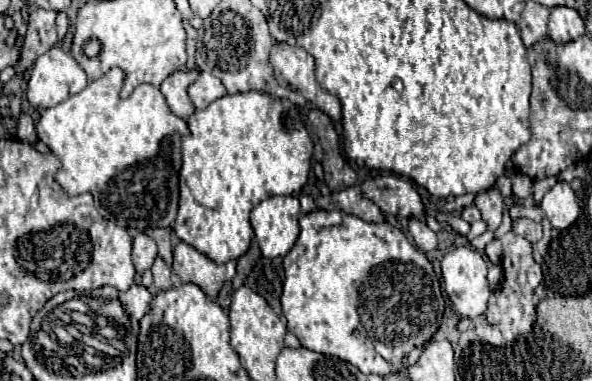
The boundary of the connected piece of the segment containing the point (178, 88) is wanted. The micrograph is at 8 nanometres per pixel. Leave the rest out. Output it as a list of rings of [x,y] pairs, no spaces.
[[[198,69],[186,73],[186,71],[174,71],[162,85],[160,91],[170,107],[170,111],[174,115],[178,115],[180,119],[188,119],[194,113],[194,105],[190,103],[186,89],[188,85],[198,77]]]

